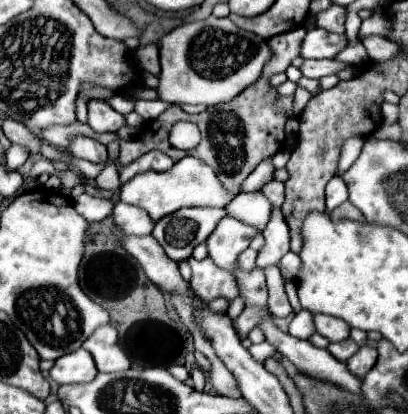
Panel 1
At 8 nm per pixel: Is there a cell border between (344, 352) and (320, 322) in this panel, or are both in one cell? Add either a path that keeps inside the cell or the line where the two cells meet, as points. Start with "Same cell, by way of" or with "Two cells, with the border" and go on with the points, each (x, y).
Two cells, with the border (333, 341), (341, 342), (342, 340), (348, 339), (349, 337)

